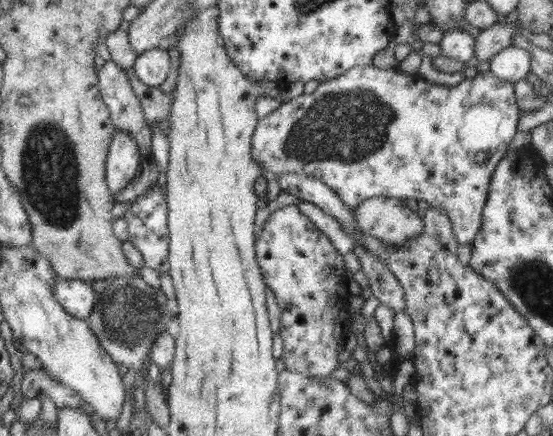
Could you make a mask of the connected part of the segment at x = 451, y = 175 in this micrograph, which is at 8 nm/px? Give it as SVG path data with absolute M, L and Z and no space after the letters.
M373 65L357 66L348 69L341 77L335 77L325 81L325 83L320 83L319 87L311 95L302 94L286 103L282 102L274 112L262 117L257 122L257 127L251 138L252 158L255 163L262 165L262 167L265 167L271 173L275 173L278 177L284 173L304 173L305 175L320 179L350 209L354 209L362 201L374 197L392 197L404 200L416 198L417 200L426 201L430 208L439 208L446 213L445 217L451 223L451 229L456 237L457 245L467 245L475 239L477 232L481 229L481 221L483 221L482 213L488 196L492 173L495 171L501 158L506 156L509 143L517 135L520 113L521 110L517 105L513 84L493 76L490 72L479 73L476 77L471 77L471 79L464 78L455 87L445 87L425 81L425 79L417 75L409 76L401 74L397 67L386 70Z

